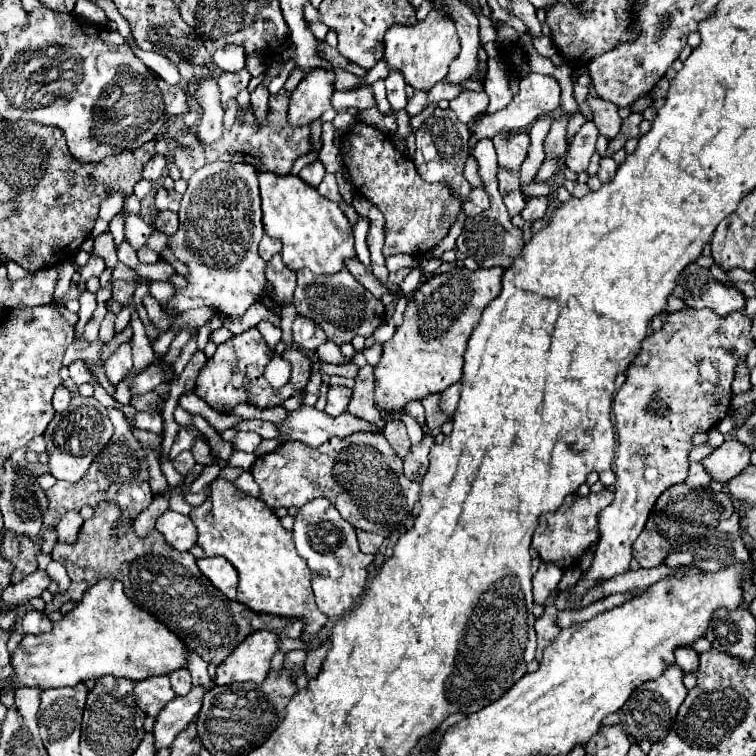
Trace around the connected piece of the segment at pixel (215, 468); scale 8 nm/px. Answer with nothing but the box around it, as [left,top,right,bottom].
[190,463,221,492]

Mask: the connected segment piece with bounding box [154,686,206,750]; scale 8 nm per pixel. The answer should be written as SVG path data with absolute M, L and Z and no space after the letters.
M192 688L186 696L176 696L172 702L166 704L166 708L158 714L154 724L154 748L160 750L164 746L170 746L172 740L182 732L192 718L202 708L204 688Z

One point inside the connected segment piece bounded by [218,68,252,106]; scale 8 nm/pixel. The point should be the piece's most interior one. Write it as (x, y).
(230, 83)

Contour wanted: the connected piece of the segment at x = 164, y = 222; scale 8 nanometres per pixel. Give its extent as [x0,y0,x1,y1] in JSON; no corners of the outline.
[154,210,178,236]

